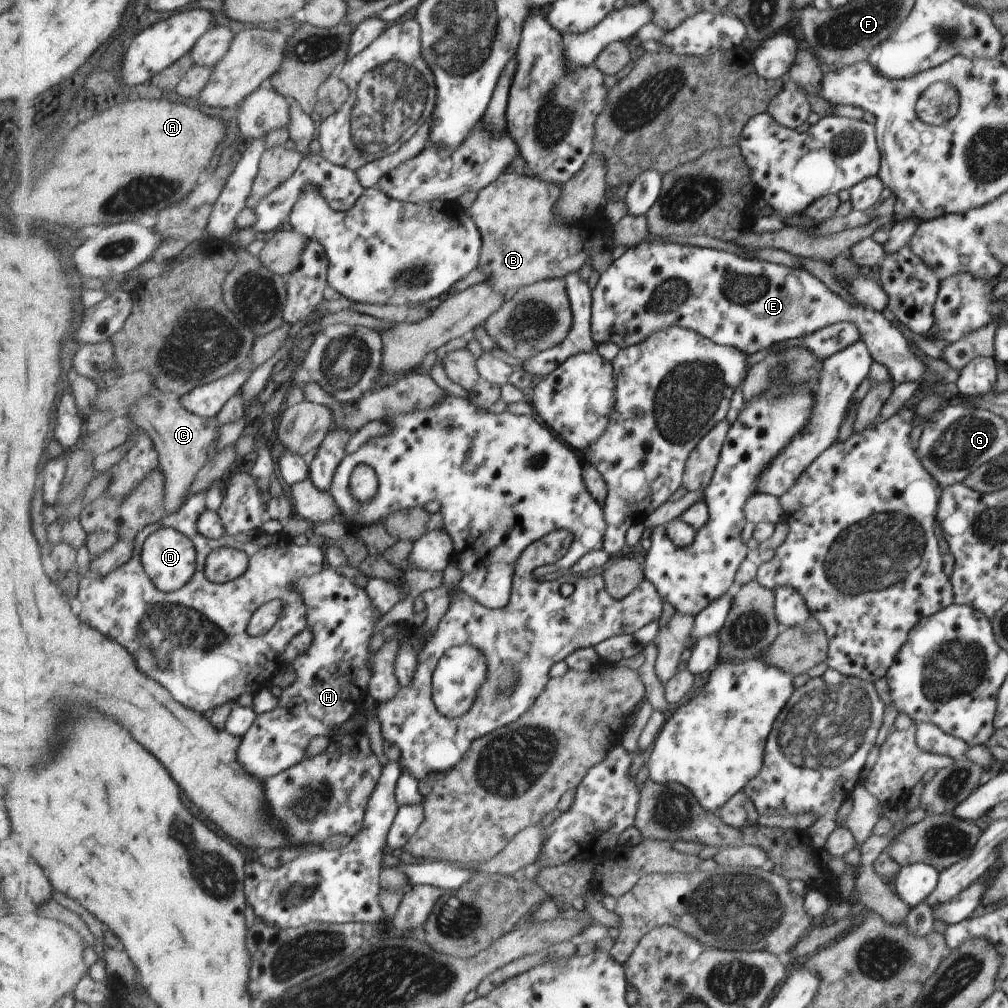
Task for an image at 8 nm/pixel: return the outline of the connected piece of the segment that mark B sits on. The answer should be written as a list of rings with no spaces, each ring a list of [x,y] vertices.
[[[503,173],[497,181],[478,192],[477,198],[467,210],[482,231],[482,257],[478,268],[486,275],[483,282],[498,293],[511,295],[539,281],[564,279],[568,275],[579,272],[590,260],[593,270],[596,270],[600,276],[613,264],[611,251],[616,242],[611,234],[603,235],[603,230],[593,230],[593,234],[589,236],[589,232],[580,232],[579,222],[569,225],[558,223],[556,207],[562,198],[562,188],[563,186],[557,183],[544,181],[541,177],[531,174]]]

